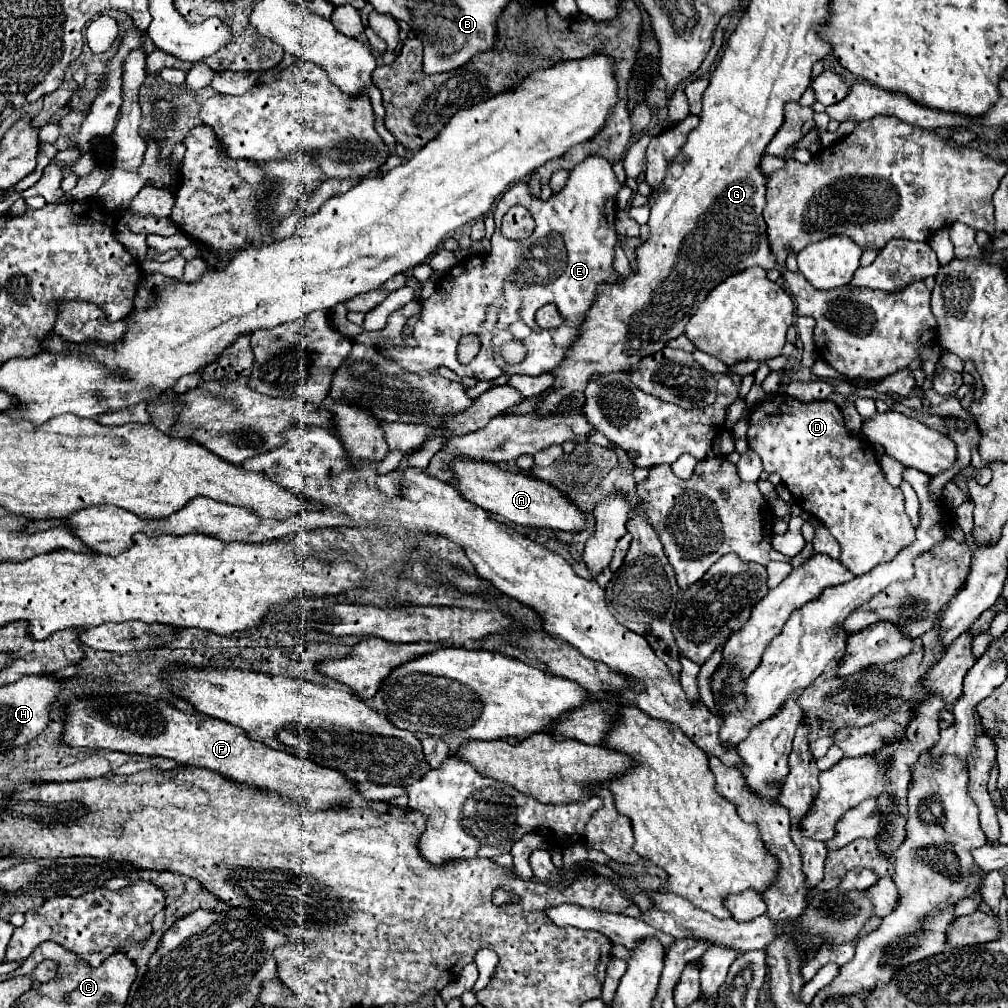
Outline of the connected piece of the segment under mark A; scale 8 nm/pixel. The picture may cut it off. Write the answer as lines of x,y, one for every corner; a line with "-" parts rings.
453,461
451,463
453,475
457,479
457,489
463,497
469,497
475,505
483,507
493,515
505,517
509,523
519,523
527,527
547,527
559,531
583,531
587,525
585,513
565,497
555,485
541,481
537,477
525,473
509,473
501,471
491,463
479,461

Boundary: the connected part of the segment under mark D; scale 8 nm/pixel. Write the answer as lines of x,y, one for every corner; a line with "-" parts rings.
773,395
751,407
749,449
753,449
767,473
779,473
795,503
817,517
841,545
841,563
853,575
863,575
883,561
891,561
903,545
915,539
915,527
905,513
899,487
887,483
873,445
845,427
841,409
829,401
799,401

